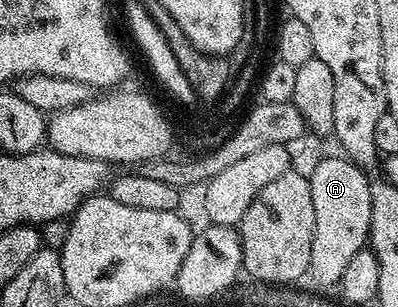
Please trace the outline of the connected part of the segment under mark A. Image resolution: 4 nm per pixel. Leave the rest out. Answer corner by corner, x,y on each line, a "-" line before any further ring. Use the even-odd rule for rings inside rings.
337,155
338,157
326,157
323,161
318,161
314,165
314,170
309,170
310,186
312,187
312,211
316,211
316,223
314,224
314,234
312,235
312,259
310,260
310,271
313,278
317,278
318,287
337,286
340,275
344,275
344,267
348,267
348,263
352,260
352,255
359,253
361,249
367,248
370,240
370,220
372,219
372,195
370,194
371,178
367,176
363,170
359,169
353,161
345,156

